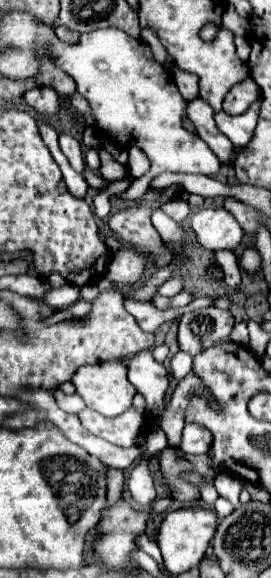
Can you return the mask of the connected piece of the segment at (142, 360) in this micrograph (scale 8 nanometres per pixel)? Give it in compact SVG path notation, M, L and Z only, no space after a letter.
M150 350L136 354L128 364L128 380L136 386L138 392L146 398L146 410L156 418L154 426L160 424L162 414L162 400L168 388L168 372L164 364L158 364Z

